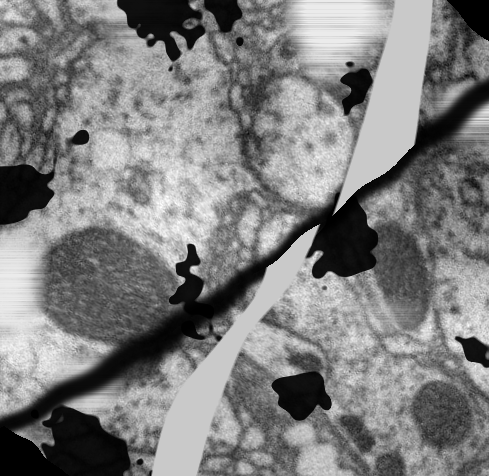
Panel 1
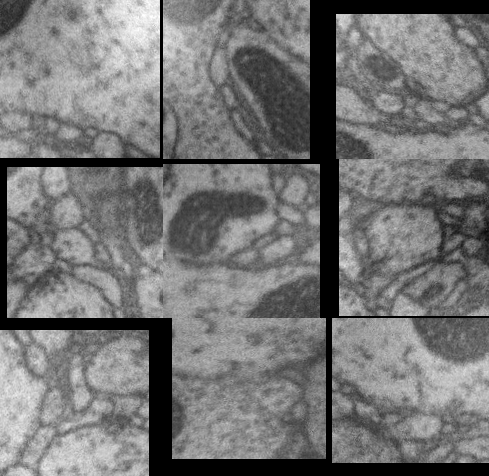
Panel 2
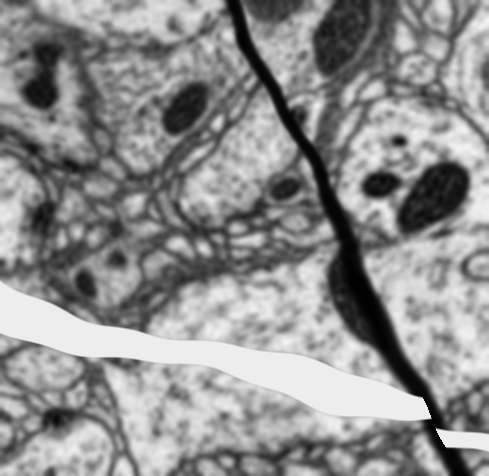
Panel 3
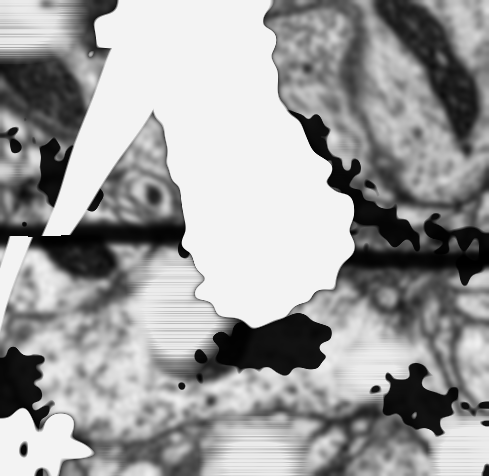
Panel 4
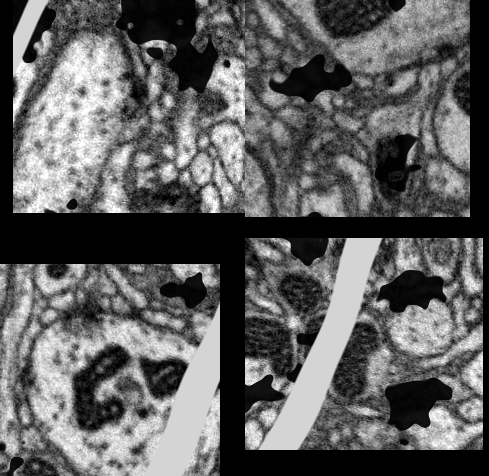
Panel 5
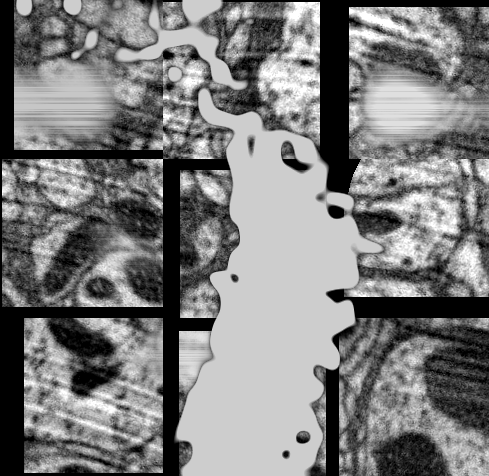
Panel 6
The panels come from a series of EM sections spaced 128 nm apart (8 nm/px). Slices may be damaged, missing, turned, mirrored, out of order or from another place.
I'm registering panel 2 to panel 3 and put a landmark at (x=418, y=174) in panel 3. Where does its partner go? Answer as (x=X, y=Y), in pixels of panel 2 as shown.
(x=222, y=205)

